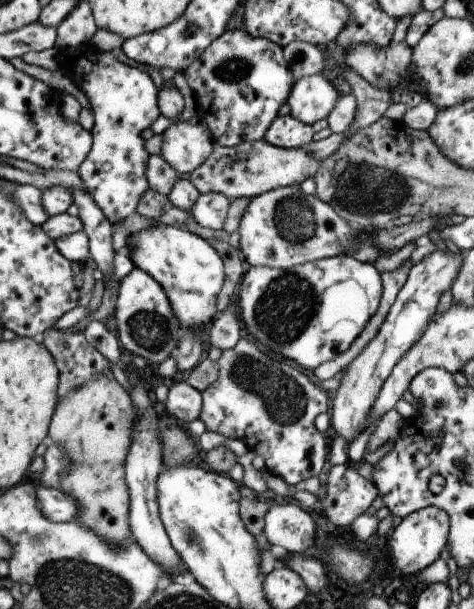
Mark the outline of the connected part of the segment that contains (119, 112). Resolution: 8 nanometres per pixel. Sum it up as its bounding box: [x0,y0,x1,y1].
[57,41,161,224]

